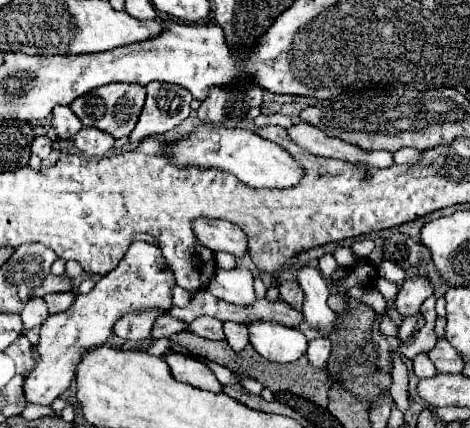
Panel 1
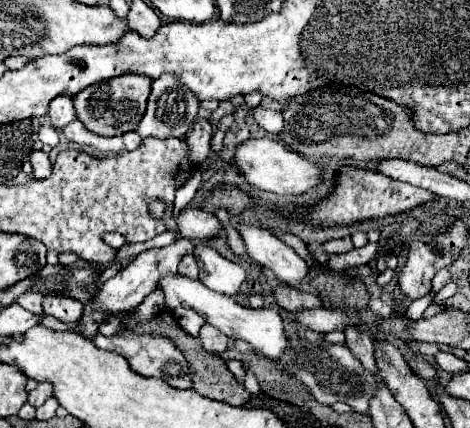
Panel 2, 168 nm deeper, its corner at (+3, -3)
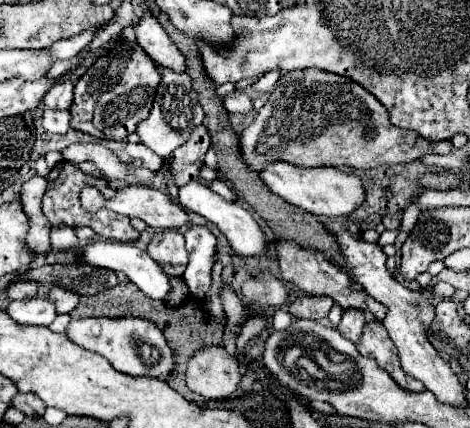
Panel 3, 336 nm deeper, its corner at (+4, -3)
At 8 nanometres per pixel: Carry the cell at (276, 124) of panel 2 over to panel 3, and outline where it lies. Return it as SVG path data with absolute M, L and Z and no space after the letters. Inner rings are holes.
M231 92L229 96L225 96L223 104L229 112L237 112L237 114L253 112L253 102L245 92Z

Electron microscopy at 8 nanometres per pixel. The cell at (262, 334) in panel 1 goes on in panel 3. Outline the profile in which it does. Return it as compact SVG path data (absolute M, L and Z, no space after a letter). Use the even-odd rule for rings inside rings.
M91 242L83 248L79 248L81 252L81 262L83 264L91 264L91 266L101 266L101 268L109 268L113 272L125 272L127 278L137 284L149 298L153 300L165 300L167 294L171 292L171 276L165 274L161 270L161 266L141 248L133 246L133 244L111 244L111 242Z

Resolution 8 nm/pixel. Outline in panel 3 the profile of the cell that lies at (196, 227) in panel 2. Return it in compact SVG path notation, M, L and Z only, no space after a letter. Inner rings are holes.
M131 182L127 188L117 190L117 196L109 202L109 210L115 210L129 218L141 218L147 222L147 226L153 228L181 230L191 226L185 208L151 184Z

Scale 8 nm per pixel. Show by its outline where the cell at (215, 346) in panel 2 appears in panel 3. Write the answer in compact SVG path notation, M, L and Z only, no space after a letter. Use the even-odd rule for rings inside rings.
M201 346L187 360L187 386L205 398L227 398L235 392L239 378L239 362L223 346Z

